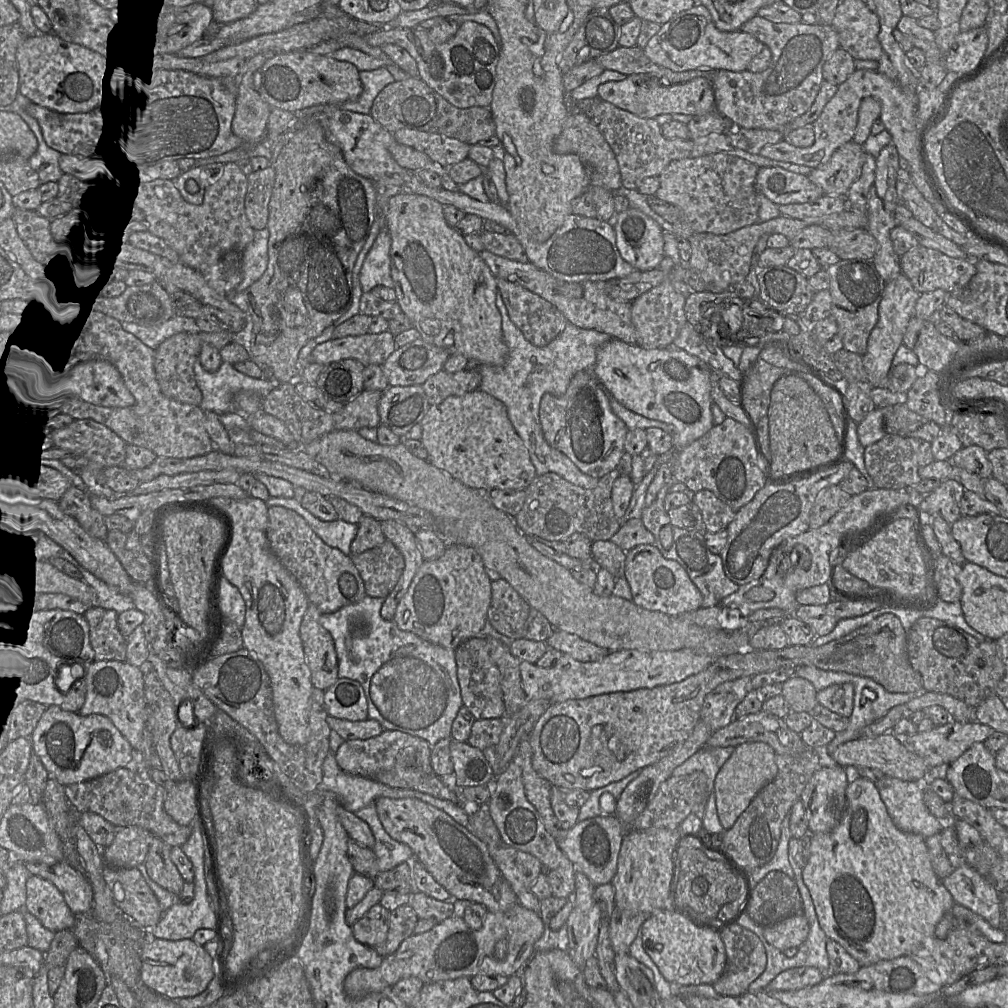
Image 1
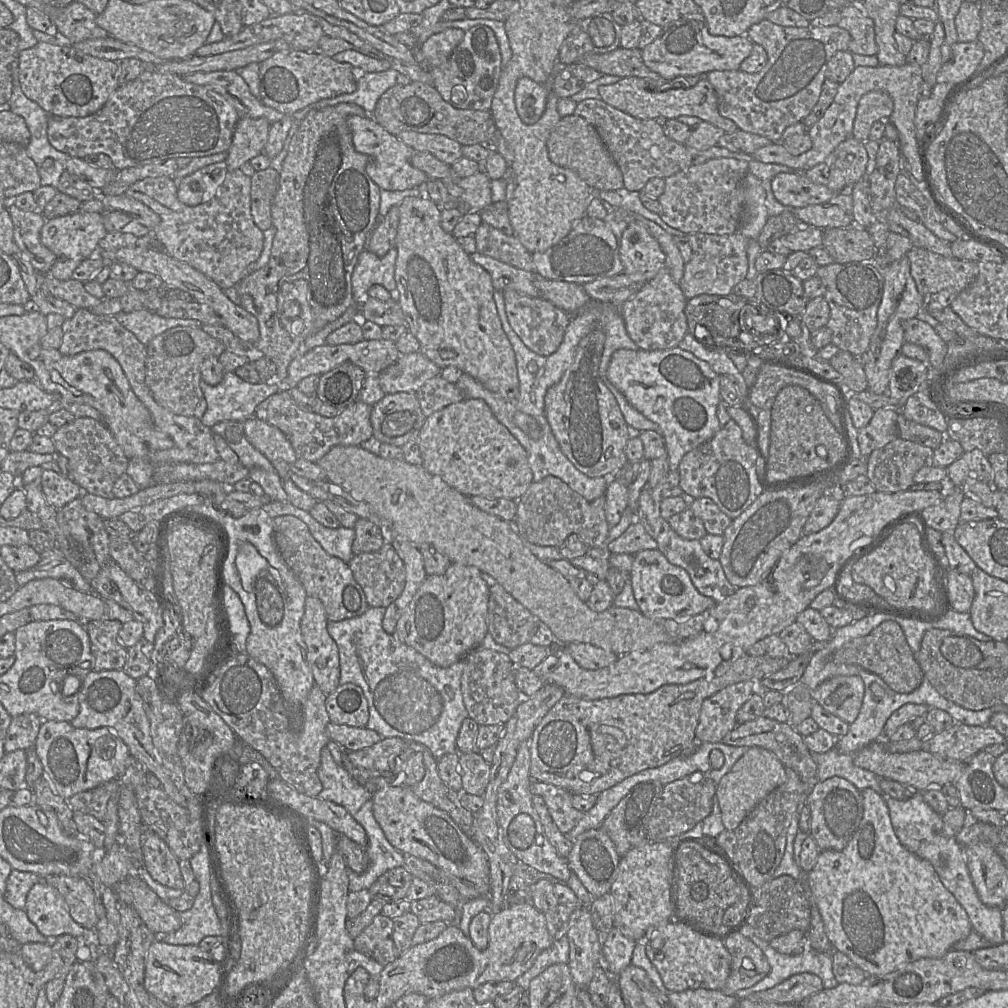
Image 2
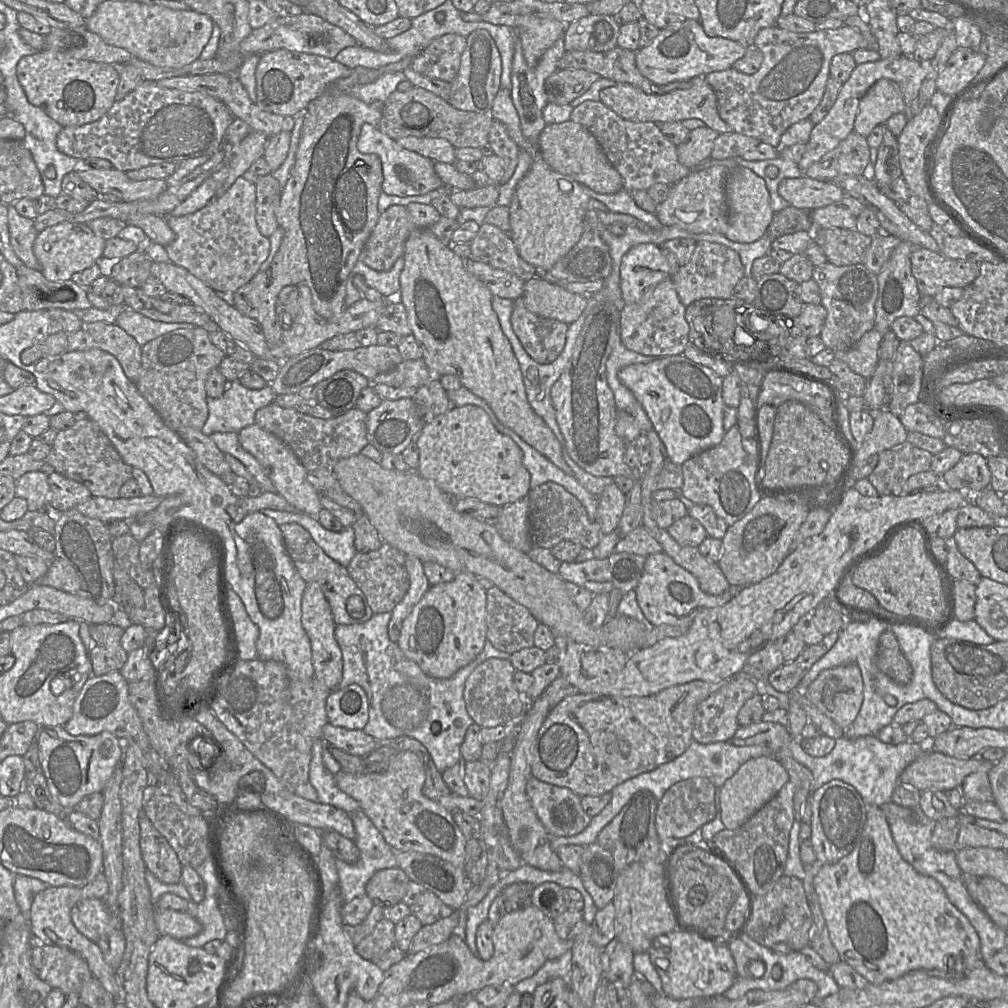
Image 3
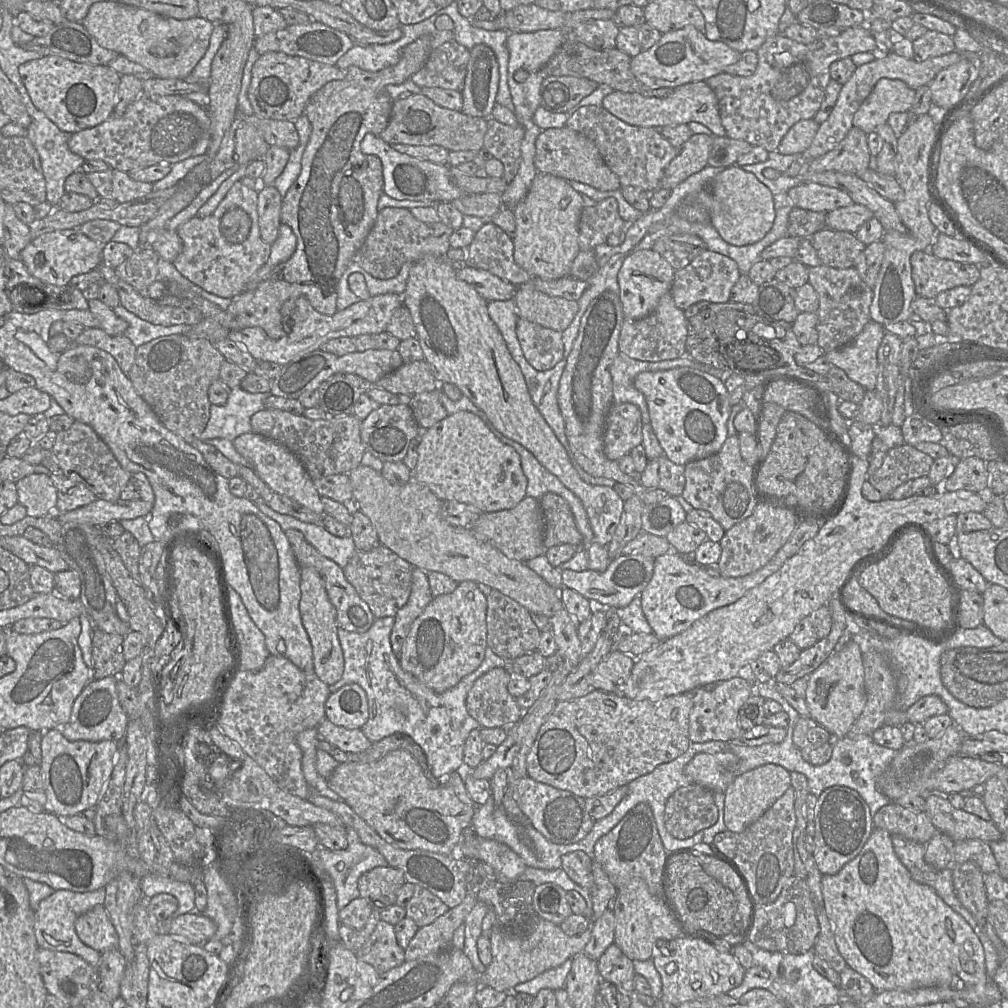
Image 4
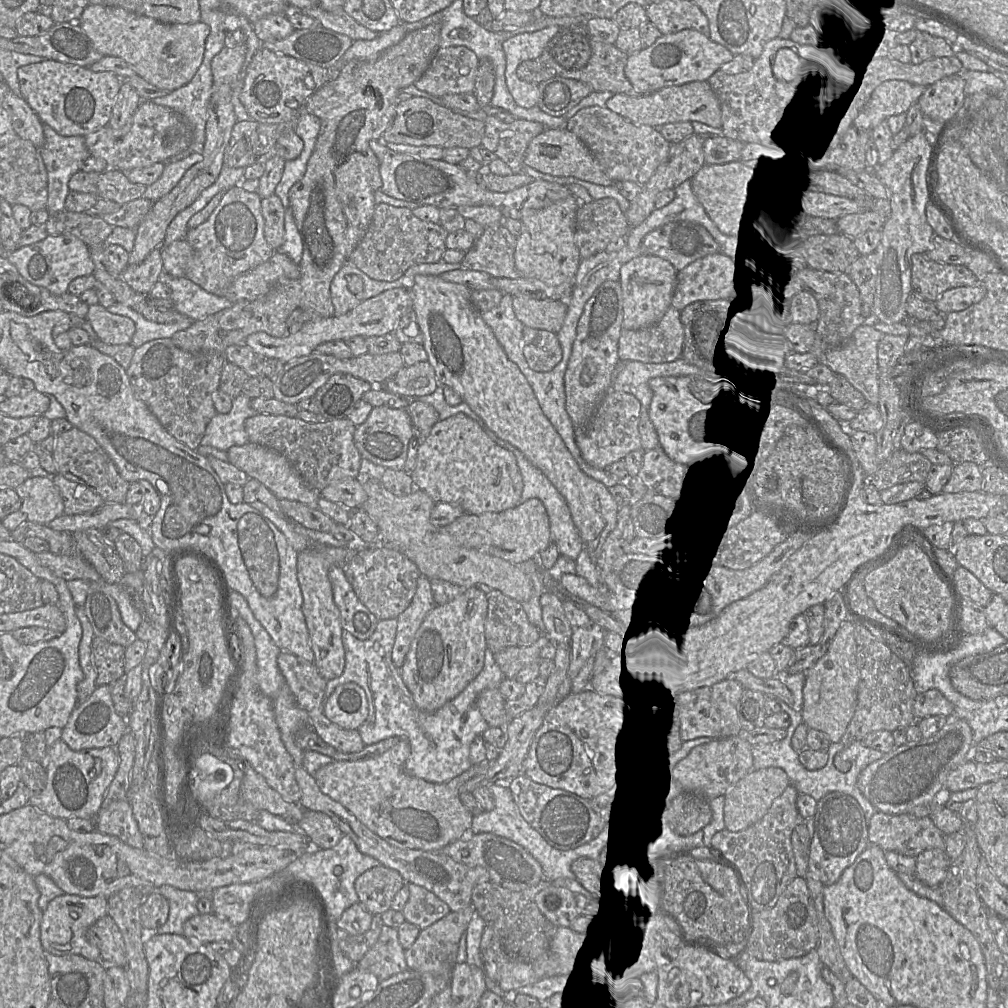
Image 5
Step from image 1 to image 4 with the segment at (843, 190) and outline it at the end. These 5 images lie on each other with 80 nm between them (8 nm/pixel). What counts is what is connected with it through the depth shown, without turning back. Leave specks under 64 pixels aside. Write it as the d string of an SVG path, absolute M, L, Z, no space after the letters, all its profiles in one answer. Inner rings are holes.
M853 126L833 150L809 161L809 168L814 172L837 171L852 174L864 172L870 162L867 135Z

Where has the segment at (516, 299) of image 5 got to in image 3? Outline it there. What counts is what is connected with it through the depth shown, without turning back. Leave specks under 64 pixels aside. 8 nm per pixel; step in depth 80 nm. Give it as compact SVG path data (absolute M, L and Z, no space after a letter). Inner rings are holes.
M540 276L525 282L521 302L530 312L570 325L582 314L588 299Z

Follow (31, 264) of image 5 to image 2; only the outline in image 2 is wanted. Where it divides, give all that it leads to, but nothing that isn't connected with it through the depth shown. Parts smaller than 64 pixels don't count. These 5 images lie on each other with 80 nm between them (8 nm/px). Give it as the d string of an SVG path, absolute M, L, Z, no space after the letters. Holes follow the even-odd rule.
M73 212L46 220L40 232L42 244L56 255L56 261L47 273L53 278L72 279L73 271L85 259L97 254L99 241L107 234L103 214L97 212Z

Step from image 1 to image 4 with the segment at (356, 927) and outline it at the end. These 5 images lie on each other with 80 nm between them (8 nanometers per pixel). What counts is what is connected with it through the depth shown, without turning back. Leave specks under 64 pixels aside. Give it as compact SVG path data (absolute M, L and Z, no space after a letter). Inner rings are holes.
M381 920L369 939L355 953L357 958L383 974L403 964L405 950L397 942L395 926Z

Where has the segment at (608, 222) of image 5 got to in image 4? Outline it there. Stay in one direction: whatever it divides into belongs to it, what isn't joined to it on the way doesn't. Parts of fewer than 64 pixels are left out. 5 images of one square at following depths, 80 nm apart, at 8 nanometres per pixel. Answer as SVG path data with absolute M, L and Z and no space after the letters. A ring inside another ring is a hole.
M614 198L599 201L594 206L583 208L578 224L578 246L580 250L594 250L598 245L606 243L613 233L620 232L625 226L625 221L618 213L618 202Z

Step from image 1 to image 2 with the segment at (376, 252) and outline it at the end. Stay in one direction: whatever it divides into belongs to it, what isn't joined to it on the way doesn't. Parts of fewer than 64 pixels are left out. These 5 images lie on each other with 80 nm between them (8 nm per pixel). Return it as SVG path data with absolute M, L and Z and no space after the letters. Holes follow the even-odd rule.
M391 248L383 257L378 257L367 249L359 255L352 273L352 293L354 303L362 304L373 285L381 285L393 296L396 290L395 263L397 249Z

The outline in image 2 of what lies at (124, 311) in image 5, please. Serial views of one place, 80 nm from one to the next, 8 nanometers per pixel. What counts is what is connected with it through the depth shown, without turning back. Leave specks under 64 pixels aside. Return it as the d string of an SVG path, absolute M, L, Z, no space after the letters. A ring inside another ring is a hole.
M144 309L130 313L120 313L117 320L144 345L156 336L174 327L198 328L201 323L193 319L165 318Z

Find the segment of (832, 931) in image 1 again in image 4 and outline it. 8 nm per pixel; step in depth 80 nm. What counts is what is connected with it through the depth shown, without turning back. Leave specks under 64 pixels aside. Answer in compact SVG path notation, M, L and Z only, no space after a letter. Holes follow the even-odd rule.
M874 828L871 836L859 854L854 859L846 863L838 873L834 875L823 875L821 885L825 911L833 924L835 943L840 954L849 967L861 974L872 984L875 991L911 990L919 987L936 986L961 989L965 986L977 984L988 978L984 948L973 928L959 913L947 905L932 887L918 883L911 877L908 869L896 855L892 842L892 835L888 831L880 828Z

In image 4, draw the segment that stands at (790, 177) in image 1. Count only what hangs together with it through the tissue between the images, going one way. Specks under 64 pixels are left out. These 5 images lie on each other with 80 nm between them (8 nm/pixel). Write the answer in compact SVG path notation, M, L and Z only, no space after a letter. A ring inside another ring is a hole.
M803 182L791 188L788 197L794 207L824 213L854 203L845 192L813 182Z

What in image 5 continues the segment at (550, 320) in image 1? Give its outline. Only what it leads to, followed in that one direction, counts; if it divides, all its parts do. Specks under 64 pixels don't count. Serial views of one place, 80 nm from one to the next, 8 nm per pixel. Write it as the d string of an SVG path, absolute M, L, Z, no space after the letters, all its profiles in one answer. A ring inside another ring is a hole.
M523 328L523 354L529 367L537 372L551 371L563 357L563 351L556 333Z

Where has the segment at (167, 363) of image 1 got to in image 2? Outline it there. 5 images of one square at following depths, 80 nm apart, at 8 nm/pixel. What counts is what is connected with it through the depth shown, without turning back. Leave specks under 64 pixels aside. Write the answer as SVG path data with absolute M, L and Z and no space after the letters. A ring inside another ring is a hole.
M174 327L156 336L146 350L145 382L155 401L174 414L201 419L207 409L200 387L201 364L207 357L219 358L224 344L200 327Z

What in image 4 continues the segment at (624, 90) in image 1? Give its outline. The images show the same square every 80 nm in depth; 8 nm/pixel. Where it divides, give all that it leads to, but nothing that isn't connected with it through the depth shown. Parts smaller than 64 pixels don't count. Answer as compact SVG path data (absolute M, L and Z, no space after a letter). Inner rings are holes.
M706 81L691 82L673 89L666 96L644 96L640 93L612 91L603 99L603 107L620 120L635 126L664 127L699 122L715 136L726 136L718 99Z

